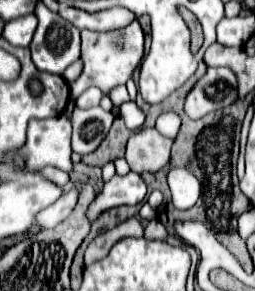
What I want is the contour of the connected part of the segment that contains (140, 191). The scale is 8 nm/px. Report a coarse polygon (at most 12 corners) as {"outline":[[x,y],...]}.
{"outline":[[140,174],[114,176],[90,204],[88,218],[146,196]]}

